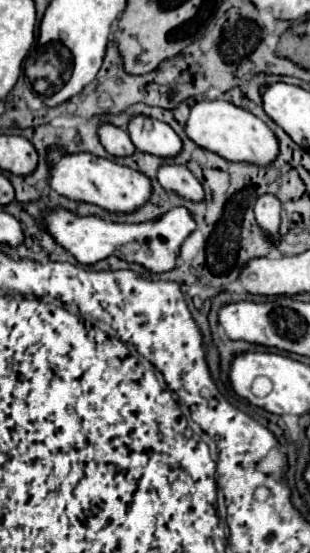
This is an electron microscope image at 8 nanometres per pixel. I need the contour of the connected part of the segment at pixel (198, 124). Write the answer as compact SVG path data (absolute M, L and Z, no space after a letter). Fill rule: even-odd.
M199 101L191 107L191 115L187 121L187 135L199 147L217 153L227 161L239 163L255 163L255 165L271 165L279 155L277 135L253 113L247 109L235 107L229 101Z

